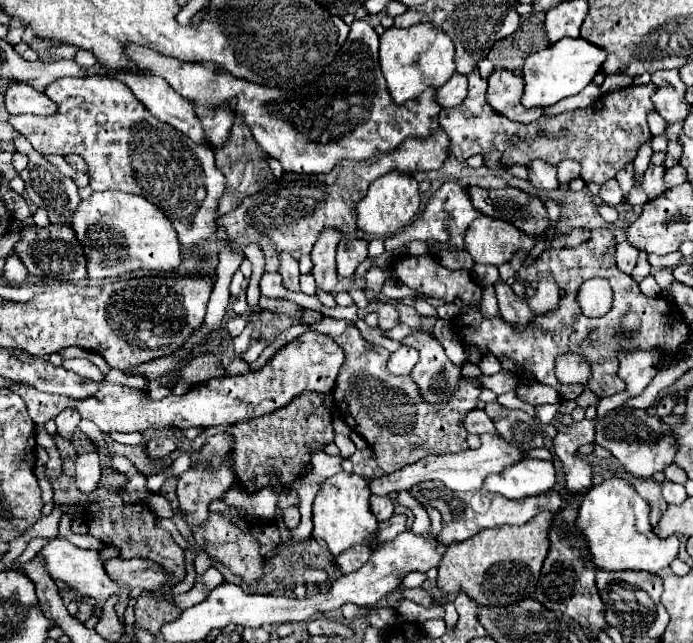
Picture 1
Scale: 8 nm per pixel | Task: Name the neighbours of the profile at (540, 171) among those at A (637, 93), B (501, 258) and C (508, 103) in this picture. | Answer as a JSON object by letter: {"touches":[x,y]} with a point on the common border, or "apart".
{"A":{"touches":[542,160]},"B":"apart","C":"apart"}

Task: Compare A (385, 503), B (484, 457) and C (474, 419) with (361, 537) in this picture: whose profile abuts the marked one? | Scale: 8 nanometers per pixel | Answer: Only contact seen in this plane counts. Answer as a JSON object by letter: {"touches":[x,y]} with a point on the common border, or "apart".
{"A":{"touches":[371,510]},"B":{"touches":[369,486]},"C":"apart"}

